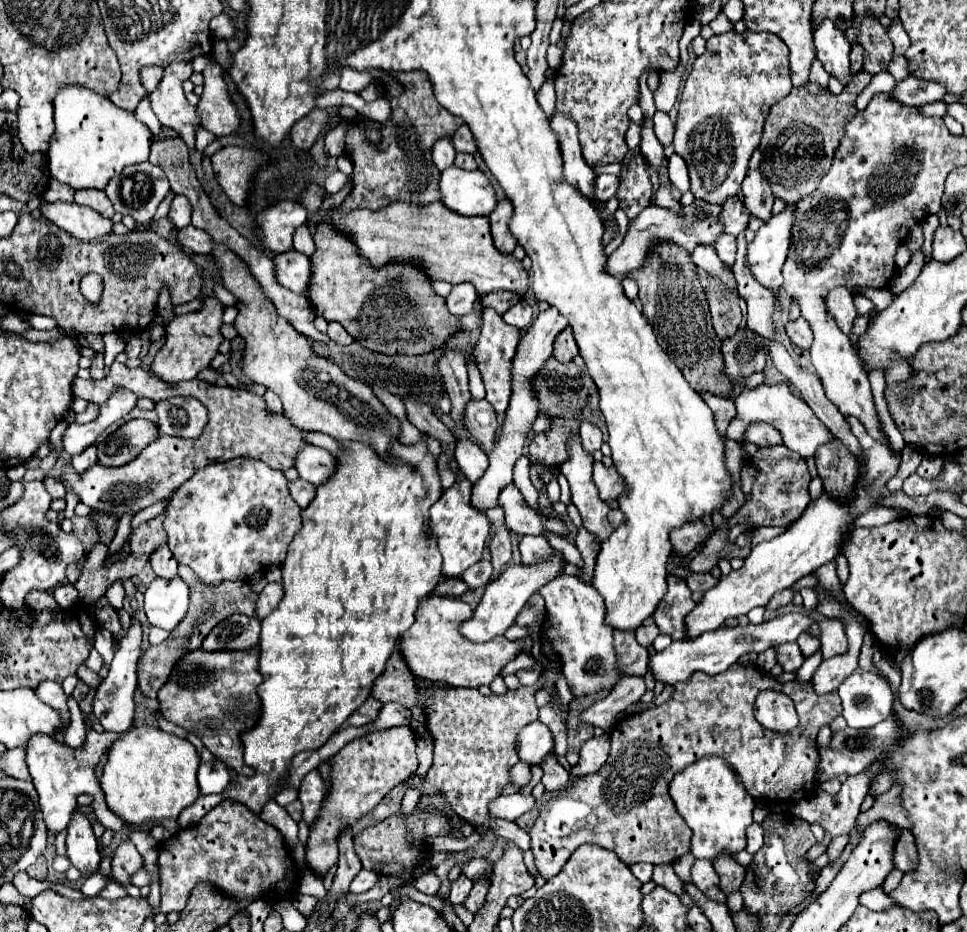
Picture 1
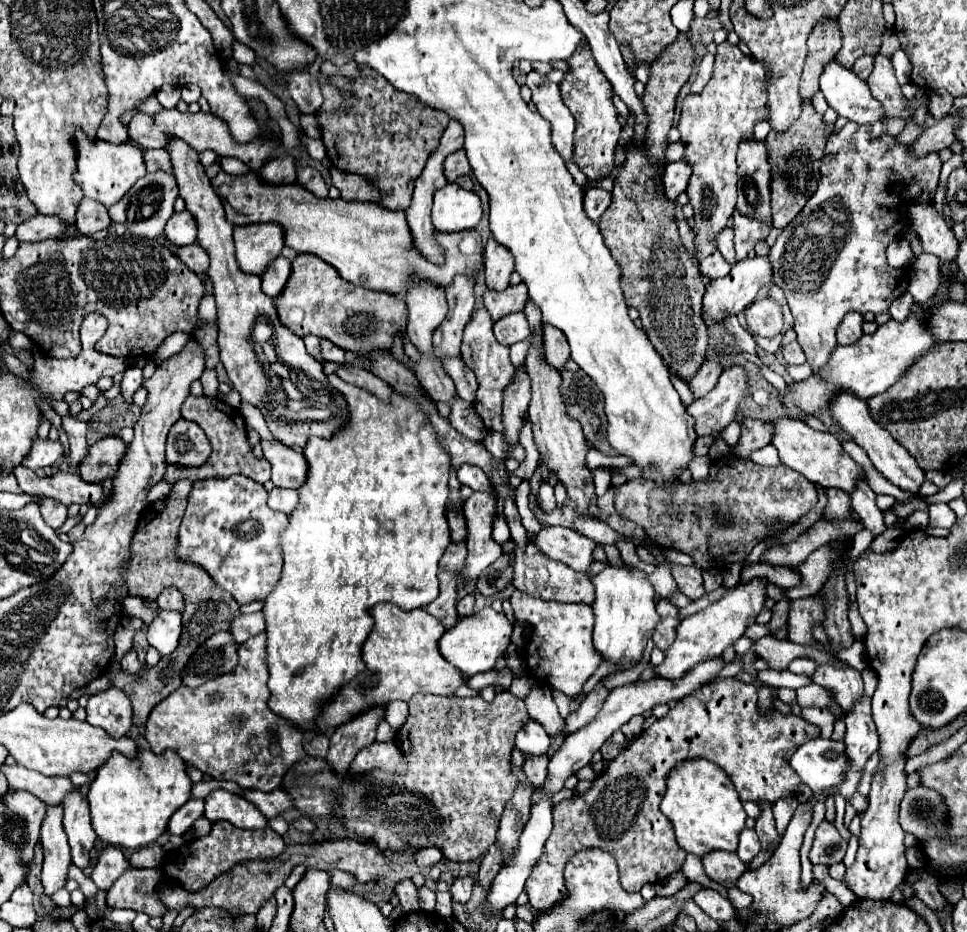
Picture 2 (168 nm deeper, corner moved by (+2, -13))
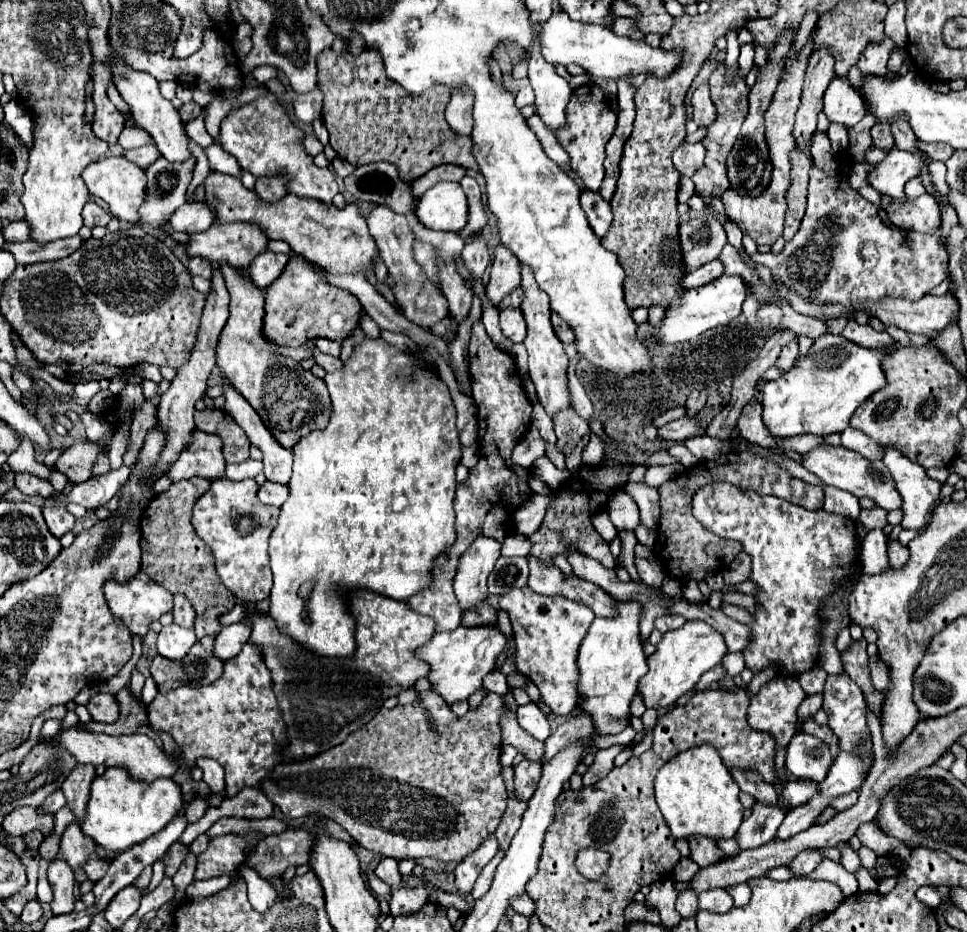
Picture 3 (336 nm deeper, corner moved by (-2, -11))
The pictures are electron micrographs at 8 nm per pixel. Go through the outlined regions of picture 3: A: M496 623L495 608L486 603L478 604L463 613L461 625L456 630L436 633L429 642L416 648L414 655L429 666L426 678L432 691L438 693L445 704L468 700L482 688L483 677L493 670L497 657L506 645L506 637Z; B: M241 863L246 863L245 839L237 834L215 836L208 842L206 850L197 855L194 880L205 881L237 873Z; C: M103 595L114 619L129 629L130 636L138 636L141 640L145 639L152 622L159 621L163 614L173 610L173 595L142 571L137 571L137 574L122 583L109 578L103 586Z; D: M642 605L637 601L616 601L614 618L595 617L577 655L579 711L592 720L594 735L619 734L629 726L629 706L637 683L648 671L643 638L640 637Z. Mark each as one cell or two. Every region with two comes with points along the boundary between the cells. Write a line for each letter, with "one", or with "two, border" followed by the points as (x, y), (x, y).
A: two, border (461, 625), (478, 626), (495, 625)
B: one
C: one
D: one

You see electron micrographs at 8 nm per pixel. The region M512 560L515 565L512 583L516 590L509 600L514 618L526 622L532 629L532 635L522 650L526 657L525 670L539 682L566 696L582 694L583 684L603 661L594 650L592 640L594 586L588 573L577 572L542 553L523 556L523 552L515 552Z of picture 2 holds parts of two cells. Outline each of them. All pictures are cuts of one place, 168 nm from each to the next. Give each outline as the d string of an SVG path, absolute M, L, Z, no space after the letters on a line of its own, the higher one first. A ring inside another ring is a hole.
M515 552L513 586L529 594L529 596L542 598L542 600L554 600L561 603L584 603L592 605L594 601L594 586L591 583L588 573L577 572L566 566L563 562L558 562L537 553L534 556L523 556L523 552Z
M517 589L509 600L515 620L526 622L532 629L532 635L522 650L526 657L525 670L530 671L539 682L545 683L552 690L561 691L566 696L575 697L582 694L583 684L591 678L603 661L597 650L594 650L592 640L592 605L545 601Z

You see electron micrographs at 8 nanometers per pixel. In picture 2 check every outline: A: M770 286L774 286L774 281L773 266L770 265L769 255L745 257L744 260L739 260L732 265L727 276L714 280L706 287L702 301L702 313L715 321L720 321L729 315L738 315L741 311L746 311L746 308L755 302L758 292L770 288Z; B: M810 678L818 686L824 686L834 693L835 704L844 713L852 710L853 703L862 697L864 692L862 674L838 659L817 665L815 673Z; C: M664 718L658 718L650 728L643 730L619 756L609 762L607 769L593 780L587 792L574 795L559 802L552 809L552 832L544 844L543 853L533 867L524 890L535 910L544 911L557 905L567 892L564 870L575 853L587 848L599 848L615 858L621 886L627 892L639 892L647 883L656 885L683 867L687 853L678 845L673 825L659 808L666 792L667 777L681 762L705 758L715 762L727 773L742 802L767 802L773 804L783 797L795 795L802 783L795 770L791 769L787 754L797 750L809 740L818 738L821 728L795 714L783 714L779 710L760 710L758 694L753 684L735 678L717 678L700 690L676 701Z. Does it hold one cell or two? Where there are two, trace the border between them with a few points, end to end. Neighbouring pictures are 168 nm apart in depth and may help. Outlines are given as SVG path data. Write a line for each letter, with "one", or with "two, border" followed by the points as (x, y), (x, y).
A: one
B: one
C: one

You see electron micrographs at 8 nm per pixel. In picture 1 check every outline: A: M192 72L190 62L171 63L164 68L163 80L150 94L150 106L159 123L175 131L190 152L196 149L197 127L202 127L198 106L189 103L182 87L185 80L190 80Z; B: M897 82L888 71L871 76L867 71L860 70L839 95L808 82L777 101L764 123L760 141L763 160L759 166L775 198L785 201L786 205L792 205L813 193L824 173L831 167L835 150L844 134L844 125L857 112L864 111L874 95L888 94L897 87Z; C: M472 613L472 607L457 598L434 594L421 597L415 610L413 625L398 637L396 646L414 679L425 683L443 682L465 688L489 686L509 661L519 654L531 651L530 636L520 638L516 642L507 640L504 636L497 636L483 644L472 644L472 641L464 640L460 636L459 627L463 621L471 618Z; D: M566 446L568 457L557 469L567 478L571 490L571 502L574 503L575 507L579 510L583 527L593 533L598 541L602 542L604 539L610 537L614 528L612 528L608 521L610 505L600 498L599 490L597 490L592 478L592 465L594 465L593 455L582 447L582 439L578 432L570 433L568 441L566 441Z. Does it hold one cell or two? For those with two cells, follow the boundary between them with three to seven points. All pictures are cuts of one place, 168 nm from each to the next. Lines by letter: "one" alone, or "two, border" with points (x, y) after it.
A: one
B: two, border (872, 76), (870, 83), (854, 99), (853, 106), (858, 111)
C: one
D: one

